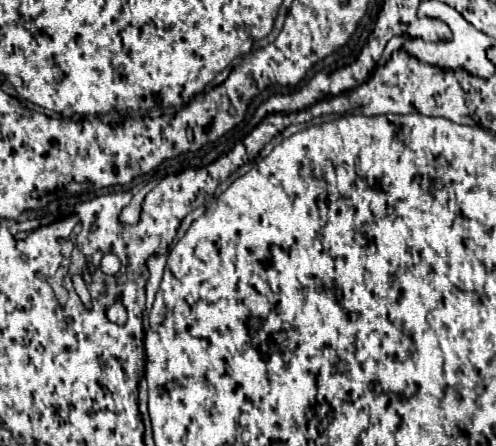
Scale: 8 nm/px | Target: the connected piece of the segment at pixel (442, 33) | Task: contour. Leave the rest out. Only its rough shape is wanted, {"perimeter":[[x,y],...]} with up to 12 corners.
{"perimeter":[[416,18],[402,24],[412,38],[432,42],[452,38],[450,28],[434,18]]}

